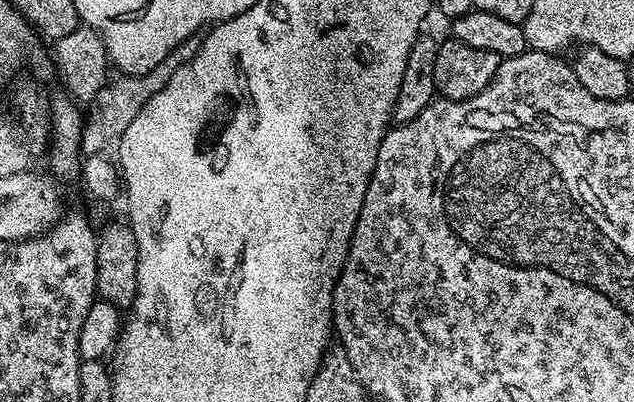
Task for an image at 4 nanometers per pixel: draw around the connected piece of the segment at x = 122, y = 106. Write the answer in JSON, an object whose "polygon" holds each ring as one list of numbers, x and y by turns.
{"polygon":[[201,33,187,37,171,54,163,57,163,61,159,61,159,65,155,65,155,69,151,69,145,75,117,77,121,79,115,80,114,83,113,80,106,82,105,87,92,104,93,117,90,121,88,118,84,124,81,136,82,152,86,156,90,156,109,153,116,149,123,133,127,133,127,125,131,125,131,121,135,121,139,109,143,109,143,105,147,105,147,101,151,101,151,97,155,97,155,93,159,93,159,89,163,89,167,85,167,81,171,81,175,69,179,69,188,59,195,57,199,45,203,45,204,40,205,36]]}

